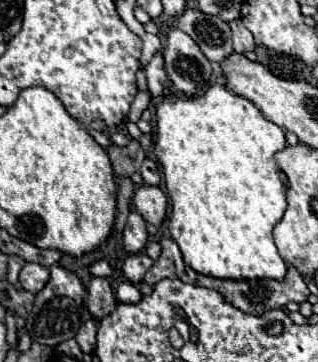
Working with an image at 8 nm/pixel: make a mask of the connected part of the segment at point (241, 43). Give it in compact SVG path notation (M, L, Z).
M238 20L230 22L230 28L232 28L234 52L244 54L244 52L250 52L250 50L254 50L254 48L256 48L256 44L254 44L254 38L252 38L250 30L248 30L248 28L244 28L244 26L242 26Z

